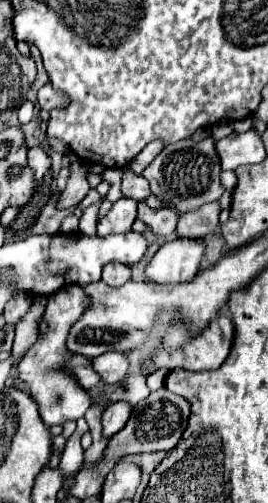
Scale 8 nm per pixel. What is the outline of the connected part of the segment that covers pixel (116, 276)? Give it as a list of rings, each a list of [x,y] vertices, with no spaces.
[[[107,263],[103,267],[103,281],[111,287],[119,287],[123,283],[127,283],[131,279],[131,267],[129,265],[119,265],[115,263]]]

